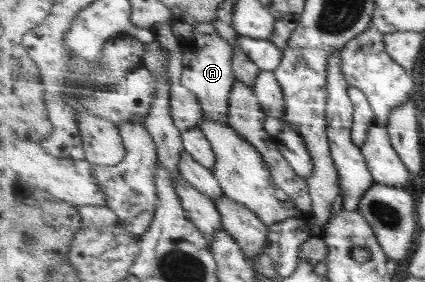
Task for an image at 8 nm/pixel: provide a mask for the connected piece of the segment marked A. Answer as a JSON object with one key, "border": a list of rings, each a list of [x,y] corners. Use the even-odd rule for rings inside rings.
{"border":[[[212,22],[195,25],[192,40],[186,42],[188,50],[194,50],[196,58],[188,58],[184,64],[182,84],[199,95],[205,116],[210,120],[229,122],[232,91],[237,83],[234,70],[235,48],[225,39]]]}

